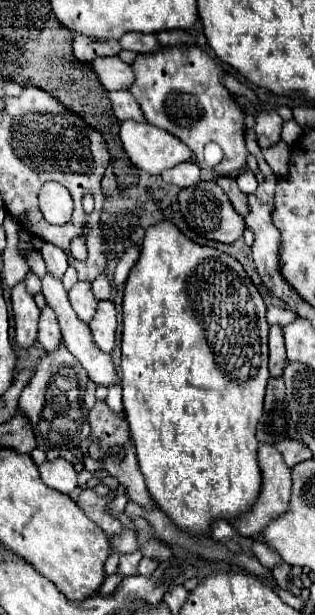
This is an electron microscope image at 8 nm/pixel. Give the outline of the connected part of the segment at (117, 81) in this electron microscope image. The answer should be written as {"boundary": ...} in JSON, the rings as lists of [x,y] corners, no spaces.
{"boundary":[[[118,56],[96,58],[92,62],[92,66],[106,90],[128,90],[132,86],[132,82],[136,80],[132,66],[124,64]]]}

